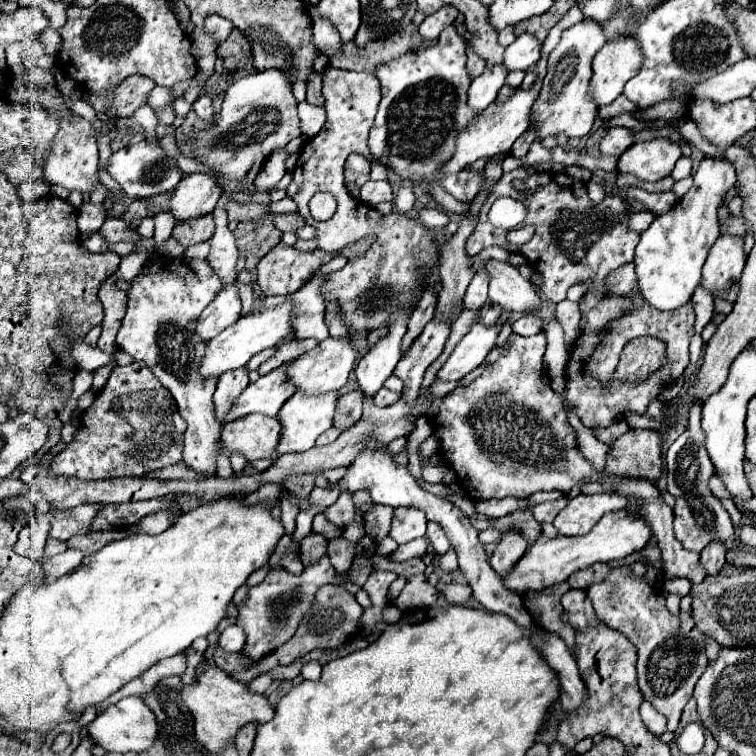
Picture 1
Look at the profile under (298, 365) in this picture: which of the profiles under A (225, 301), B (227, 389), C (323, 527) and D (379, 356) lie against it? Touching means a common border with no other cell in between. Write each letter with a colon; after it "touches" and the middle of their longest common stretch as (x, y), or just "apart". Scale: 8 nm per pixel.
A: apart
B: apart
C: apart
D: touches (355, 364)

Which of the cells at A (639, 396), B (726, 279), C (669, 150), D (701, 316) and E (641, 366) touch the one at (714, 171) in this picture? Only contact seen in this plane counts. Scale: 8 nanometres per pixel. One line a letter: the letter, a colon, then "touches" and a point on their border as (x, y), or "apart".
A: touches (665, 310)
B: touches (705, 258)
C: apart
D: touches (693, 291)
E: apart

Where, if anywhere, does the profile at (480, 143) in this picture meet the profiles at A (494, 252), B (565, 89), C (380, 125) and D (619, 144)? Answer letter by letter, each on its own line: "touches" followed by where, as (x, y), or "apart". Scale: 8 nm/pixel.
A: apart
B: touches (528, 117)
C: touches (453, 150)
D: apart

